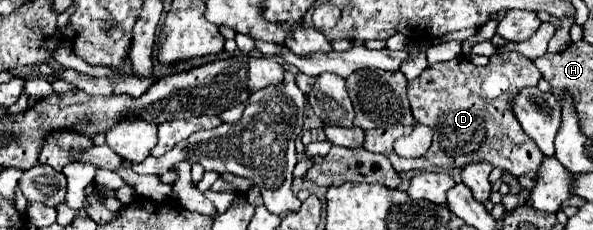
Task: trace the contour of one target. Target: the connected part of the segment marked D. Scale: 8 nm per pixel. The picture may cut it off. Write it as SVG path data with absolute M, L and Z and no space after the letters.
M506 52L490 58L488 66L474 66L468 58L458 56L448 62L428 66L416 82L408 82L408 100L414 120L434 130L430 150L420 160L402 160L394 154L392 144L396 138L410 134L412 128L383 130L375 127L364 132L364 148L390 158L396 172L408 170L448 170L464 168L474 162L488 162L494 168L502 168L514 176L524 172L536 172L544 154L538 146L520 130L520 122L512 114L512 98L526 86L538 86L540 70L522 54Z

